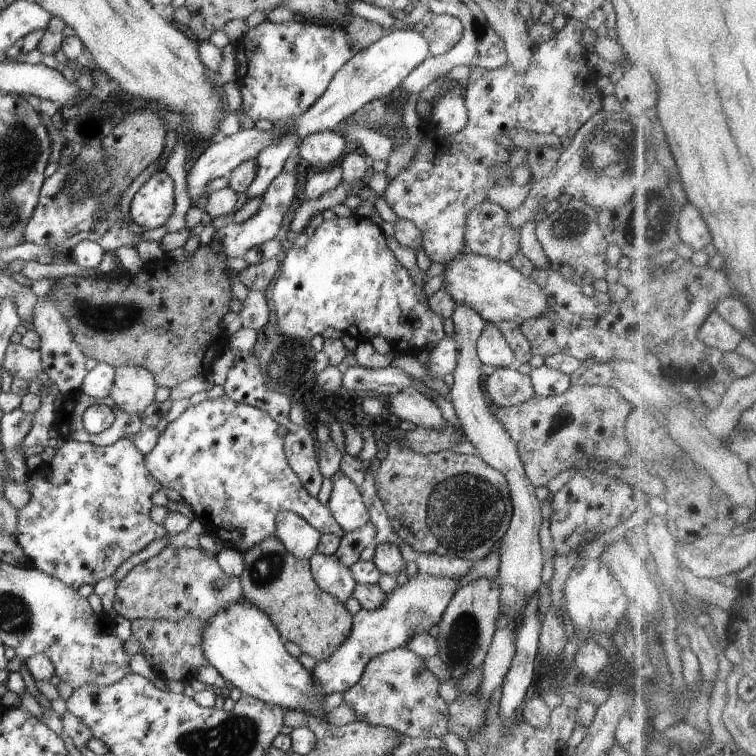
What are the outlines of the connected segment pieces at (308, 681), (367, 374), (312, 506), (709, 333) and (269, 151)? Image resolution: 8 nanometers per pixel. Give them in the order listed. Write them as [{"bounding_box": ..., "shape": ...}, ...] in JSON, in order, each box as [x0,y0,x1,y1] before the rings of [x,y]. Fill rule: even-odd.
[{"bounding_box":[202,602,326,718],"shape":[[[234,602],[208,621],[202,636],[202,652],[208,658],[208,665],[214,666],[242,696],[249,695],[268,705],[326,718],[322,712],[326,694],[320,682],[312,676],[312,670],[306,669],[288,652],[270,618],[250,602]]]},{"bounding_box":[342,366,414,398],"shape":[[[362,366],[349,367],[342,376],[342,386],[356,392],[376,392],[380,397],[388,398],[406,388],[414,388],[414,378],[400,368],[382,368],[370,370]]]},{"bounding_box":[144,396,345,553],"shape":[[[220,396],[214,399],[208,399],[196,406],[190,405],[189,408],[181,415],[170,422],[164,432],[160,434],[156,447],[149,454],[144,455],[144,465],[153,478],[164,487],[164,489],[170,488],[176,490],[178,494],[182,497],[184,502],[187,502],[194,512],[195,518],[202,522],[206,532],[212,536],[222,540],[222,542],[227,546],[232,546],[234,549],[240,551],[241,553],[250,550],[252,546],[260,544],[264,541],[264,538],[272,536],[274,530],[276,530],[276,516],[280,512],[292,512],[298,514],[301,518],[304,518],[310,526],[314,526],[318,532],[322,535],[324,534],[334,534],[334,536],[344,537],[345,533],[341,530],[340,526],[336,523],[336,520],[332,517],[327,504],[323,504],[304,488],[302,482],[298,479],[298,476],[294,473],[294,470],[288,465],[287,458],[284,452],[284,437],[280,436],[278,432],[279,425],[270,417],[270,414],[259,410],[258,408],[252,407],[246,403],[234,402],[228,398],[228,396]]]},{"bounding_box":[699,311,746,353],"shape":[[[715,311],[699,331],[699,338],[706,345],[718,348],[724,353],[735,351],[744,342],[746,334],[732,326],[719,311]]]},{"bounding_box":[244,134,297,198],"shape":[[[280,134],[280,138],[256,156],[258,170],[254,182],[244,192],[247,198],[261,198],[270,186],[270,182],[282,172],[285,162],[288,161],[294,148],[297,148],[294,134]]]}]

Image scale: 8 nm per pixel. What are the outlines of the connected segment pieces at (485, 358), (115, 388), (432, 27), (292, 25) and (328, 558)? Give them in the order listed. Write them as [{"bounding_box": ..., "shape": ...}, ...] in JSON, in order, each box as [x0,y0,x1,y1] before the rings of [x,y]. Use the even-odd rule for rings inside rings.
[{"bounding_box":[477,322,516,368],"shape":[[[488,322],[477,342],[477,356],[482,364],[496,368],[515,367],[516,361],[510,344],[496,324]]]},{"bounding_box":[110,365,157,416],"shape":[[[127,365],[115,368],[110,396],[123,412],[141,416],[154,402],[157,388],[154,376],[147,369]]]},{"bounding_box":[421,14,464,57],"shape":[[[446,14],[429,16],[429,23],[421,34],[428,40],[431,57],[442,56],[462,40],[464,28],[454,16]]]},{"bounding_box":[233,20,356,130],"shape":[[[266,20],[255,28],[250,27],[246,34],[233,43],[238,62],[237,84],[242,93],[244,115],[255,120],[268,120],[272,122],[273,128],[286,130],[286,126],[290,126],[296,116],[306,112],[324,94],[334,74],[356,54],[350,38],[346,36],[345,22],[323,24],[292,20],[276,24]]]},{"bounding_box":[310,552,356,603],"shape":[[[316,552],[310,560],[310,569],[316,585],[327,594],[346,603],[356,590],[356,580],[350,568],[333,555],[324,555]]]}]

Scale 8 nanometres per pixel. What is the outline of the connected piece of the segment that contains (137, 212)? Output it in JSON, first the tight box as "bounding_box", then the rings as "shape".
{"bounding_box":[130,171,175,229],"shape":[[[165,171],[150,176],[130,204],[132,222],[148,229],[162,227],[174,212],[175,186]]]}

